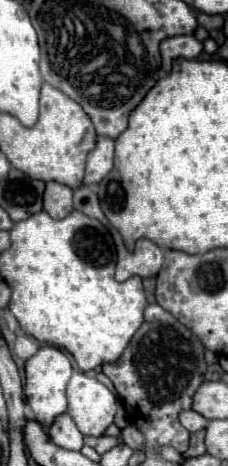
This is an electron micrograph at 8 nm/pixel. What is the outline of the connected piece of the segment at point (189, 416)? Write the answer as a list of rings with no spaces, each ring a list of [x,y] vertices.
[[[193,409],[183,411],[183,413],[179,415],[179,419],[181,419],[181,425],[183,425],[187,431],[191,431],[191,433],[205,429],[205,427],[207,427],[207,423],[209,423],[209,421],[207,421],[203,415],[195,413]]]

